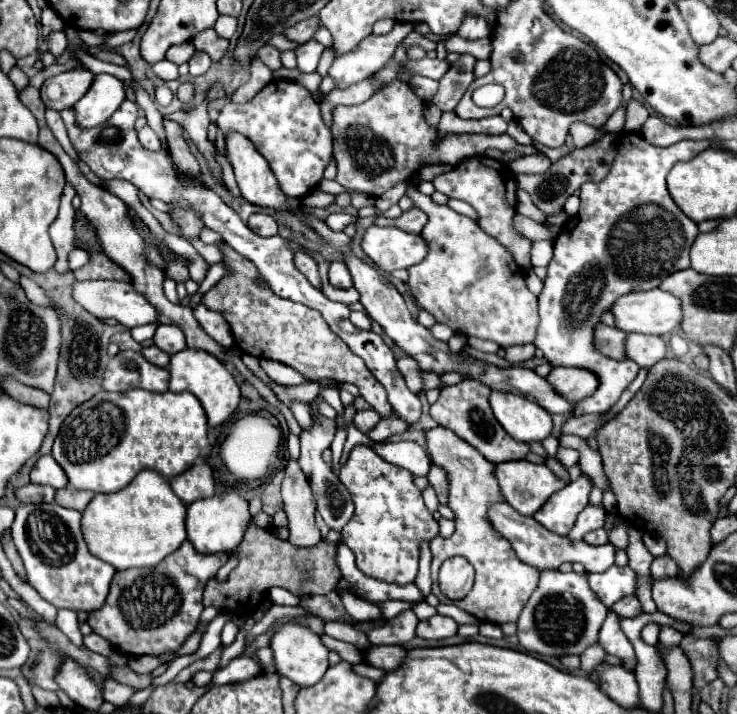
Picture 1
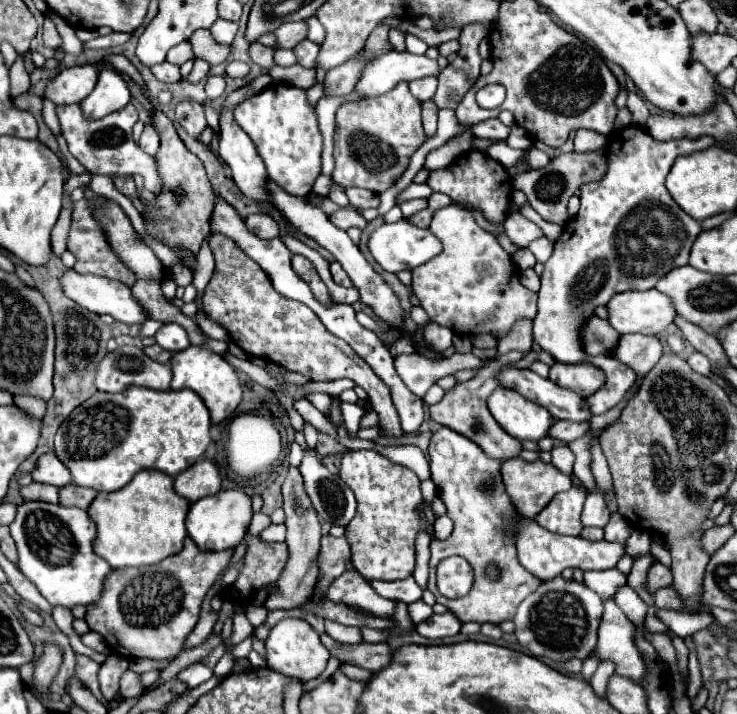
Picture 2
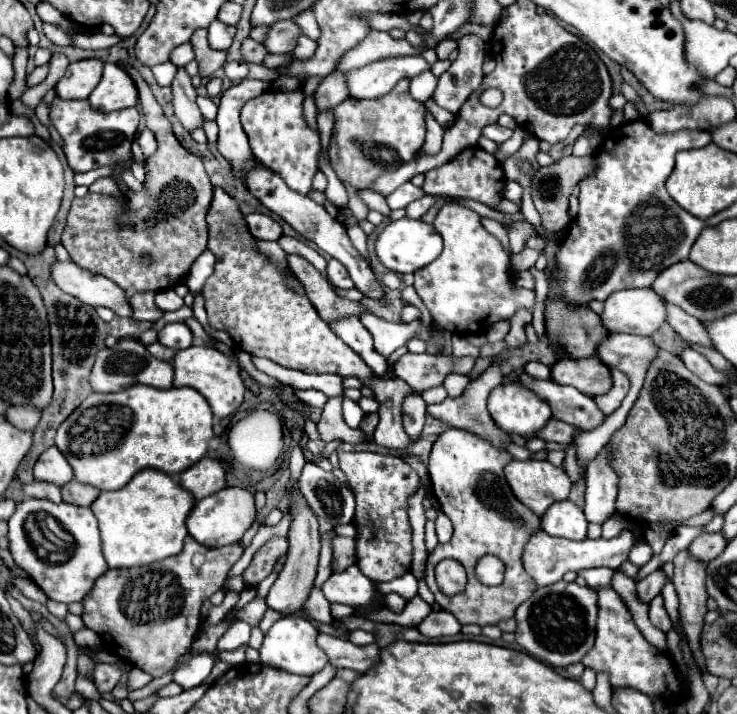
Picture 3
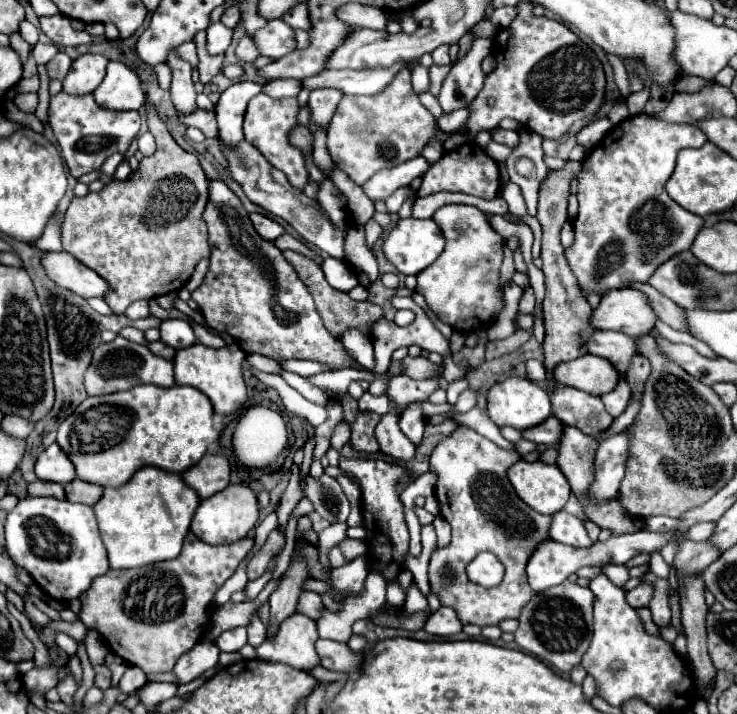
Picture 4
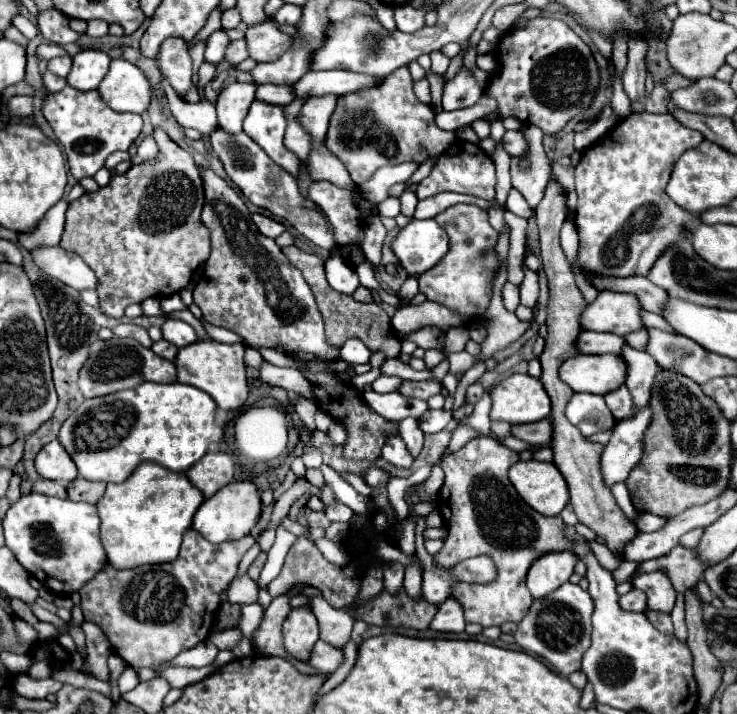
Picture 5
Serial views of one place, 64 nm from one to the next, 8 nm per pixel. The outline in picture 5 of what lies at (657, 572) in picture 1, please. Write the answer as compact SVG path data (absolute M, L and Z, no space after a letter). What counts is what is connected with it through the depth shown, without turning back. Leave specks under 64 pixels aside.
M632 588L628 594L620 598L620 606L628 612L646 612L646 600L648 596L644 596L644 592L640 592L638 588Z

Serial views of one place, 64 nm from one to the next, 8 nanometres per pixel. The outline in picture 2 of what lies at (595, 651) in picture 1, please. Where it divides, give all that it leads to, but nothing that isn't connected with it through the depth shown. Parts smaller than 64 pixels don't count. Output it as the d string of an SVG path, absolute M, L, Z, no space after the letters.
M592 650L592 652L590 652L590 656L588 656L588 658L584 658L584 664L582 664L582 676L584 676L584 680L586 680L586 682L588 682L588 680L590 680L590 676L596 672L598 664L600 664L600 660L596 660L596 652Z

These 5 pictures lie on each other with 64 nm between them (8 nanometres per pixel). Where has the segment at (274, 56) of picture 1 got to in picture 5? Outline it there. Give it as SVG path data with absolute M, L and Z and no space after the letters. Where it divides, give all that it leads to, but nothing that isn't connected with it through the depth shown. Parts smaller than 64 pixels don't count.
M240 38L240 40L232 40L226 48L226 60L230 60L232 64L240 64L248 58L248 46L246 46L246 40Z

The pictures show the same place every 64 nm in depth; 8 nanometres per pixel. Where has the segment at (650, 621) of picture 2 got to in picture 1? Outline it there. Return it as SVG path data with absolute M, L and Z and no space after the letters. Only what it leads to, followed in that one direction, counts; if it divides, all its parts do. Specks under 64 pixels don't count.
M646 624L646 626L642 628L642 640L644 640L646 644L656 646L656 642L658 642L658 630L660 630L658 624Z

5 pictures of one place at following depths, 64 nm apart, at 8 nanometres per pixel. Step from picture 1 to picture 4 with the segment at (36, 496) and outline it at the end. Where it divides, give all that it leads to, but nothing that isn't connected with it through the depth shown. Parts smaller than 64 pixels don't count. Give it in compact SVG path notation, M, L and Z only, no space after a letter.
M36 480L36 482L28 484L28 494L30 494L30 496L52 496L52 498L62 500L62 498L64 498L64 486L54 484L54 482Z

